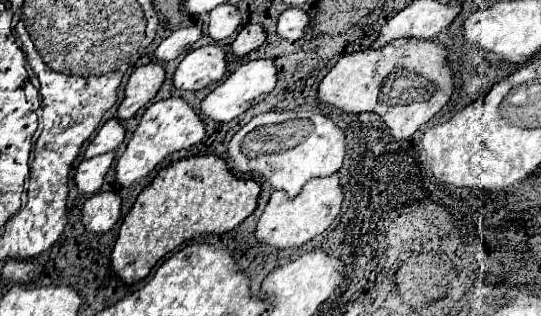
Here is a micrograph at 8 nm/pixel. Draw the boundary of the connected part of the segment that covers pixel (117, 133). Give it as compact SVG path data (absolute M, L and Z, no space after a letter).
M116 118L104 122L98 128L96 136L92 138L92 142L88 144L88 148L84 152L84 158L92 158L92 156L98 156L98 154L106 154L106 152L118 148L122 144L124 136L126 136L126 128Z

